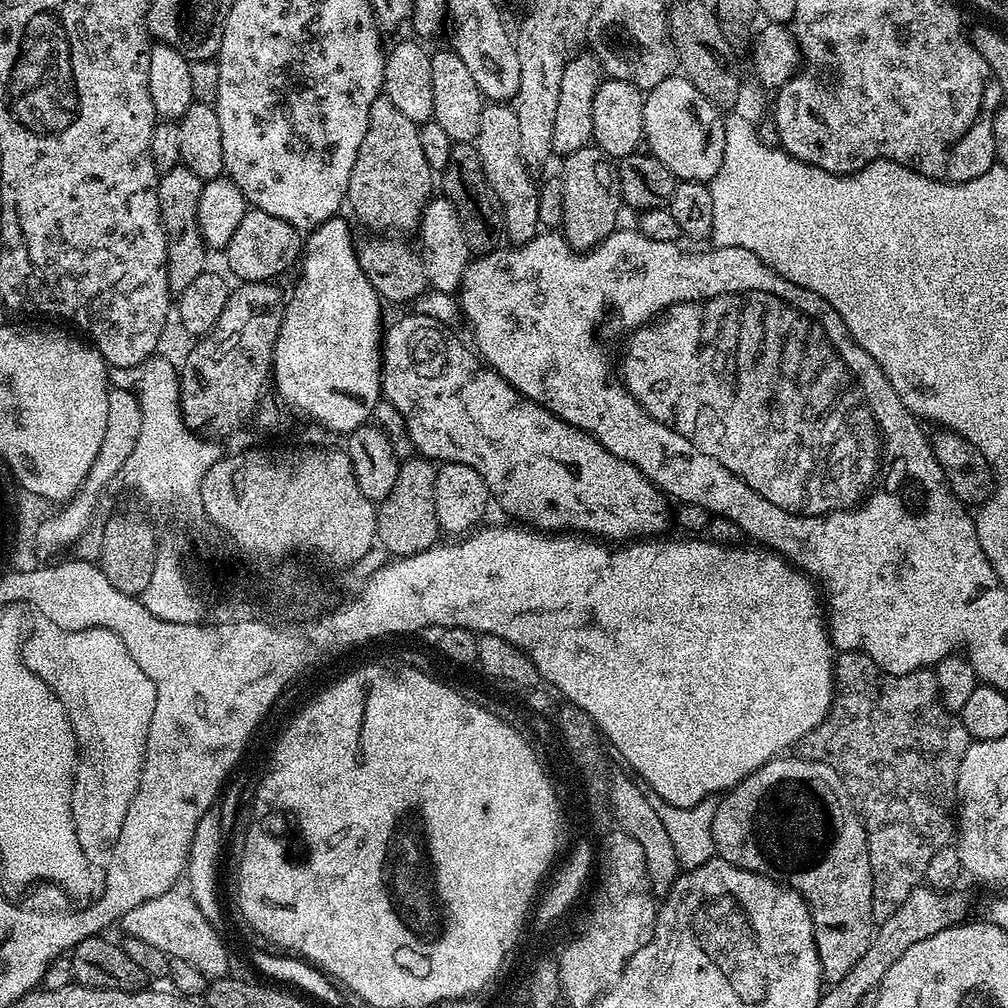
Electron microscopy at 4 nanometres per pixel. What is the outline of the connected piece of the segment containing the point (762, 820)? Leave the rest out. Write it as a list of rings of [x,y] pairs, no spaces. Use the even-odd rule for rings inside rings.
[[[784,754],[779,758],[767,760],[758,770],[754,770],[754,774],[750,774],[741,784],[736,785],[735,788],[719,797],[714,810],[714,822],[712,823],[712,847],[719,859],[730,862],[747,872],[759,872],[762,876],[775,877],[777,875],[776,871],[780,868],[781,874],[779,873],[779,875],[781,877],[788,876],[784,877],[787,883],[795,888],[801,898],[808,904],[808,909],[812,915],[812,925],[814,926],[816,949],[820,959],[820,975],[825,981],[831,982],[846,978],[846,974],[850,974],[850,970],[854,970],[854,962],[858,962],[858,958],[862,958],[862,954],[866,954],[866,946],[872,941],[874,921],[872,919],[872,871],[870,870],[870,854],[868,853],[868,835],[864,829],[864,823],[860,820],[859,814],[856,813],[856,808],[852,804],[846,786],[840,780],[840,775],[828,764],[801,758],[799,755],[797,755],[798,757],[792,755]],[[800,852],[812,852],[812,864],[808,860],[796,861],[800,856]]]

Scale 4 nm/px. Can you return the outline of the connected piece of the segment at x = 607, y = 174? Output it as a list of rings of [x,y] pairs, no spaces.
[[[589,146],[571,152],[563,161],[564,172],[562,179],[564,181],[564,222],[562,225],[562,235],[573,248],[577,250],[592,250],[611,234],[617,231],[620,220],[620,196],[622,200],[622,188],[618,183],[618,168],[614,165],[613,157],[607,156],[605,152],[595,146]]]

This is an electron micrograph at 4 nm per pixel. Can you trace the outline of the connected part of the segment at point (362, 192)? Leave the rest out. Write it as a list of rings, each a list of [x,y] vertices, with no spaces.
[[[381,95],[374,102],[374,106],[370,106],[370,122],[366,130],[366,138],[362,138],[362,146],[358,146],[358,158],[354,162],[354,170],[350,174],[350,186],[348,187],[348,195],[346,197],[347,207],[352,207],[352,212],[365,224],[366,227],[372,228],[376,234],[408,234],[404,232],[415,233],[419,229],[420,221],[424,219],[424,207],[428,205],[432,192],[432,179],[434,173],[432,167],[426,162],[426,154],[422,154],[422,142],[420,141],[420,129],[414,122],[410,122],[410,118],[406,118],[406,114],[402,114],[398,110],[398,106],[394,106],[394,102],[390,102],[390,98]]]

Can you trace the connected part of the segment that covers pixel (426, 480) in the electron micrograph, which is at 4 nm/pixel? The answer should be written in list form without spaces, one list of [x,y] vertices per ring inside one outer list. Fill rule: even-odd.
[[[408,458],[398,470],[398,482],[394,490],[379,501],[376,510],[376,539],[379,547],[392,552],[393,557],[413,556],[422,550],[433,547],[441,535],[438,514],[434,510],[434,482],[437,465],[427,458]]]

